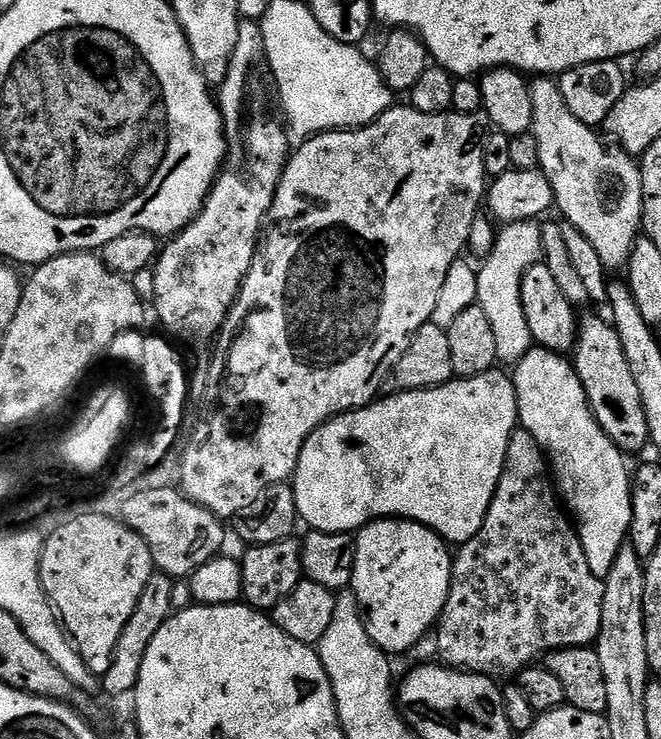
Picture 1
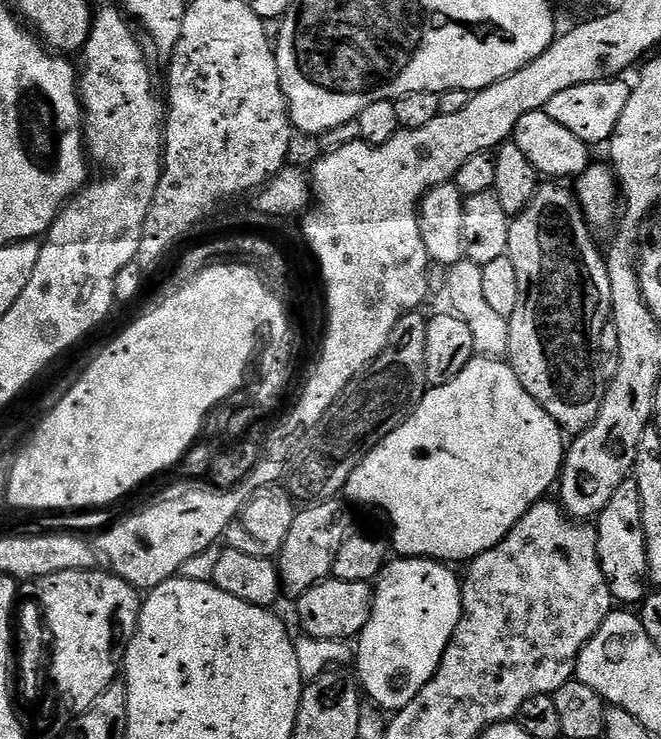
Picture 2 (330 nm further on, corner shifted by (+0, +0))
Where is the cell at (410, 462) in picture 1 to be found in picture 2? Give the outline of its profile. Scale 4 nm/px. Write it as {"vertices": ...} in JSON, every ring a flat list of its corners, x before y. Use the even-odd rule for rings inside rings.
{"vertices":[[477,355,453,380,429,387,411,416,407,416,382,443,374,446,374,450,366,454,366,458,356,467,354,474,350,474,346,496,349,501,352,499,360,504,373,504,388,515,388,520,392,523,390,548,397,557,427,558,441,562,471,562,478,554,498,546,498,542,502,542,502,538,510,534,510,530,522,518,522,514,526,514,530,506,545,499,551,493,548,492,551,488,553,491,554,485,560,479,560,470,564,467,565,451,565,433,556,425,554,418,550,418,550,414,546,414,546,410,542,410,542,406,538,406,538,402,534,402,530,394,526,394,512,367,503,359]]}

